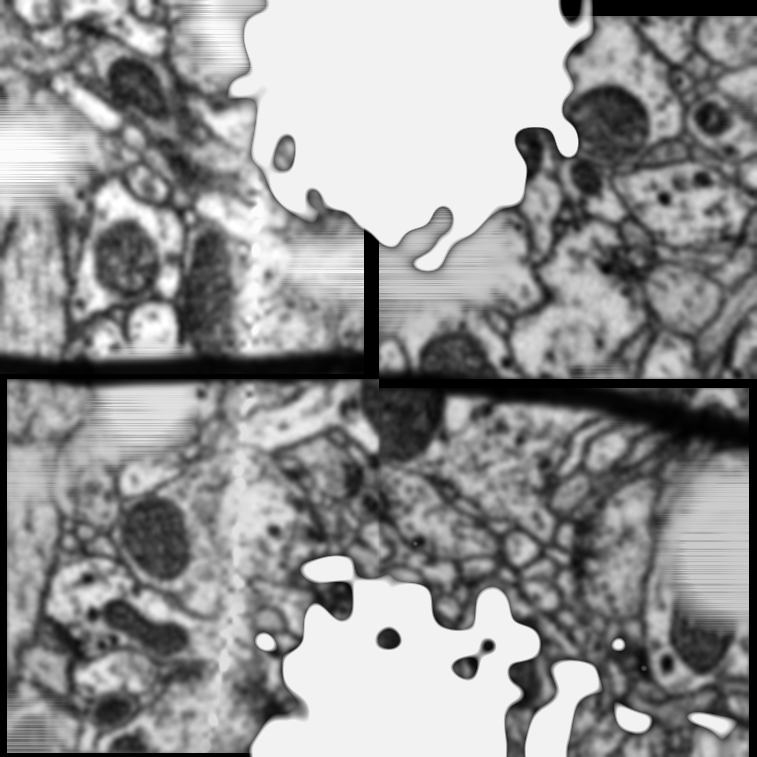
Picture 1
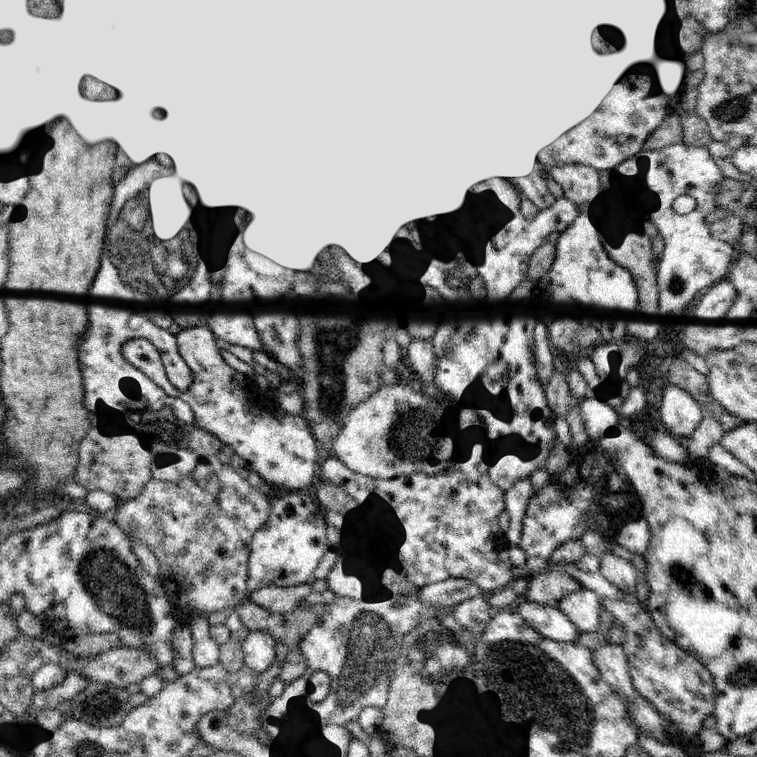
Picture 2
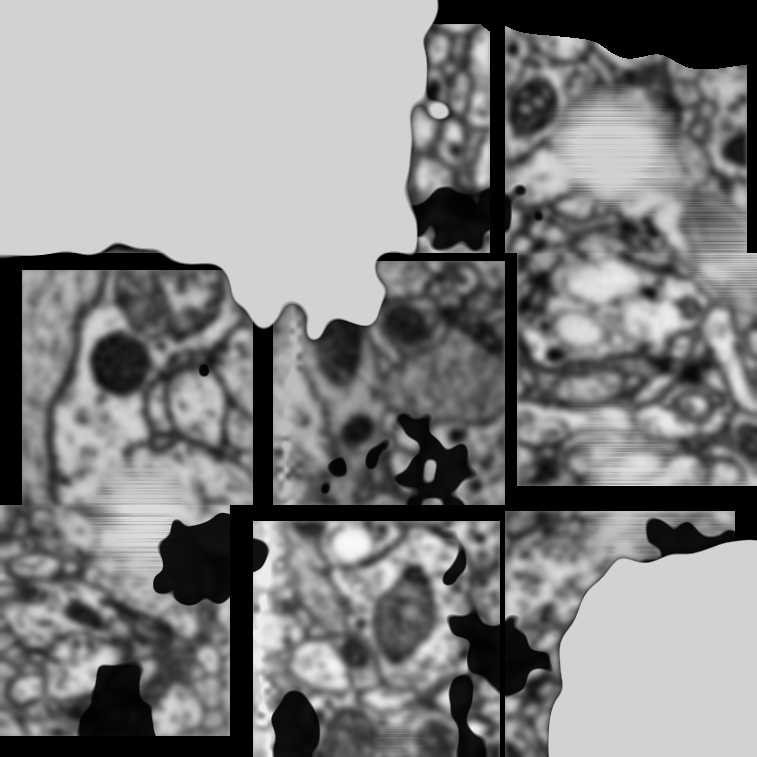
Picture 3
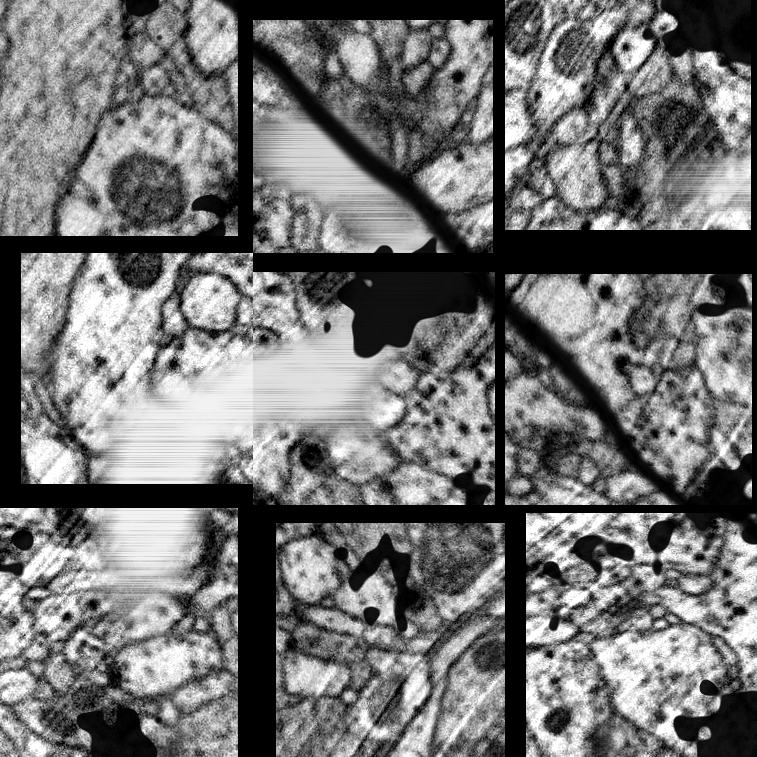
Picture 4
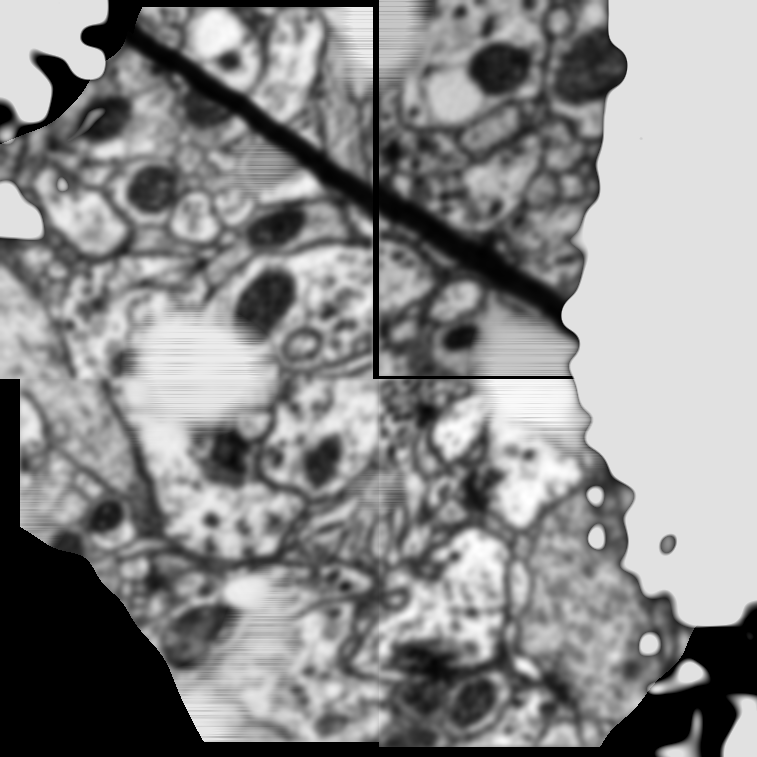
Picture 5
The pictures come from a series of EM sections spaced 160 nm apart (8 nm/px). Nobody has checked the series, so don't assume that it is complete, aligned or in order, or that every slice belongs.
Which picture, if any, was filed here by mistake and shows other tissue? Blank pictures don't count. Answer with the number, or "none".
none

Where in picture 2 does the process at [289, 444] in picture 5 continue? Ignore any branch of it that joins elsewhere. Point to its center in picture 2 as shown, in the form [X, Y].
[225, 403]

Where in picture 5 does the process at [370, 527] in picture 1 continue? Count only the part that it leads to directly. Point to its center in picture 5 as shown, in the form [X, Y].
[520, 471]

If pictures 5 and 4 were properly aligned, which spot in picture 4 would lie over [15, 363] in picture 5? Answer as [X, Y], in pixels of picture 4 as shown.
[51, 101]

